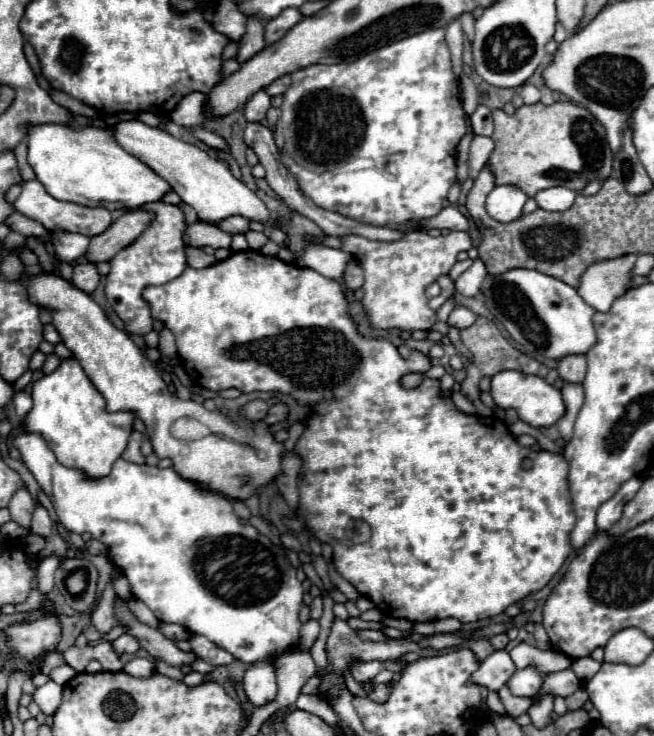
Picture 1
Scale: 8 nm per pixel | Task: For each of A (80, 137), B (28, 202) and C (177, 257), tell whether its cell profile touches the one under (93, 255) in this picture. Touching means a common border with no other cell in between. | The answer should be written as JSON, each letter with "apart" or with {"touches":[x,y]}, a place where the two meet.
{"A":{"touches":[130,209]},"B":{"touches":[104,230]},"C":{"touches":[137,237]}}

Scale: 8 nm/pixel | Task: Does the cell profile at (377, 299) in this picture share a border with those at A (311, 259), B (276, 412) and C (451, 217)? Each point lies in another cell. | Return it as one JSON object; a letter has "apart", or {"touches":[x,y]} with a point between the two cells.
{"A":{"touches":[347,252]},"B":"apart","C":{"touches":[460,230]}}

